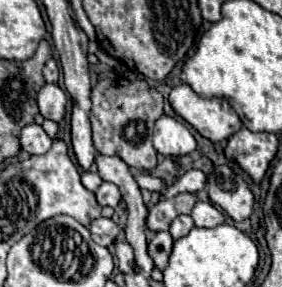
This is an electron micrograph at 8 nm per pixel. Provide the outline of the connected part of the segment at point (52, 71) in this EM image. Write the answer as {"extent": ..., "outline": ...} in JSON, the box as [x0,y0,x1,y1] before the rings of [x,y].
{"extent":[43,59,59,83],"outline":[[[49,59],[49,61],[45,63],[43,77],[45,77],[45,81],[47,81],[47,83],[57,83],[57,79],[59,79],[59,67],[57,67],[55,59]]]}

